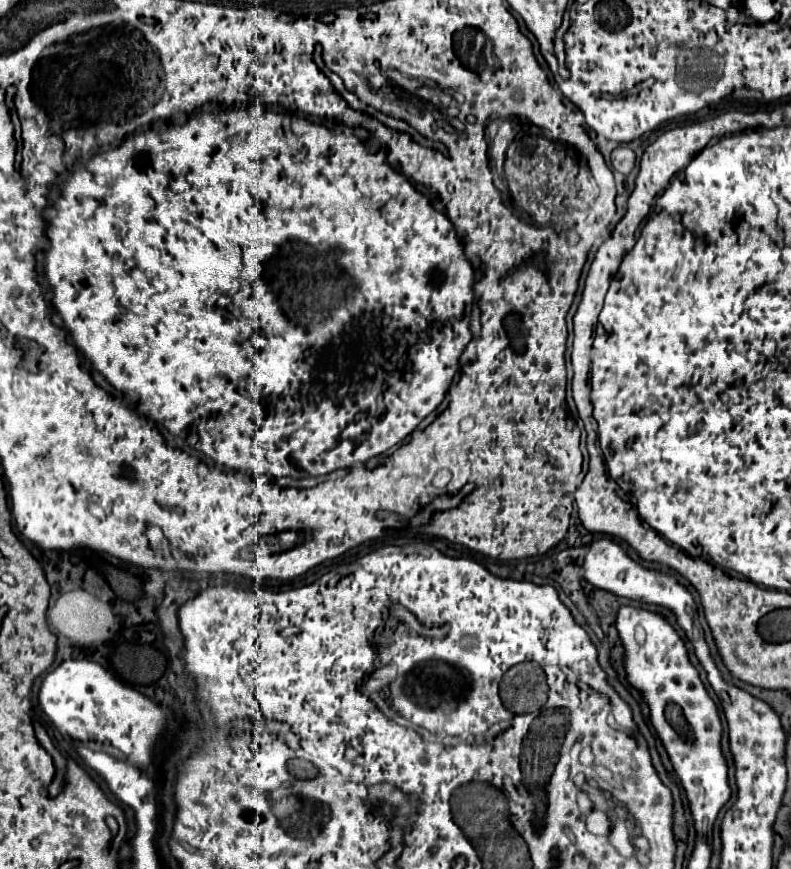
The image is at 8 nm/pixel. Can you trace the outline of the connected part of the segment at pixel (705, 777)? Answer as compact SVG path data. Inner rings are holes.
M622 606L618 610L616 628L620 632L622 644L624 644L624 666L628 672L628 682L638 688L644 696L644 700L650 706L650 720L664 742L664 748L672 760L672 766L688 794L690 810L694 816L694 826L700 832L702 820L708 818L710 822L716 820L722 806L730 800L732 790L728 784L728 762L722 754L722 722L718 716L718 708L714 700L710 698L706 686L700 680L700 672L694 668L694 664L688 658L688 650L678 636L678 632L672 628L666 616L660 612L634 608L634 606ZM668 704L678 704L690 722L694 730L694 744L684 742L678 732L668 724L664 712Z

